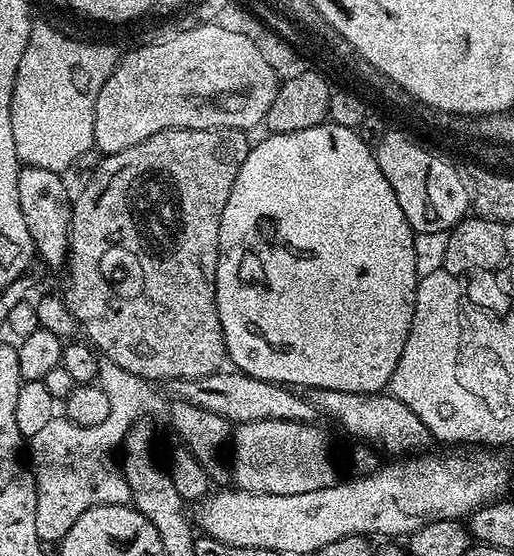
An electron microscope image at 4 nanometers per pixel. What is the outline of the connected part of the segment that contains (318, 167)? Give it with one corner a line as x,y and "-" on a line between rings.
332,123
307,127
306,130
291,131
290,133
272,133
265,135
261,142
250,148
247,159
239,167
239,175
235,175
235,187
231,187
231,195
227,199
227,207
223,207
223,219
219,223
219,259
217,260
217,306
219,307
219,323
223,327
225,336
225,352
228,360
233,361
234,370
246,373
248,377
254,377
260,381
271,381
282,387
299,387
305,385
306,390
330,389
331,391
355,391
356,393
380,393
392,382
393,372
399,363
399,355
403,355
403,347
407,343
407,335
413,326
413,308
417,298
417,282
419,280
415,271
415,234
413,228
407,223
403,215
403,207
399,207
399,199
395,199
395,191
391,191
391,183
383,179
383,171
379,171
376,152
363,139
359,139
357,130
339,127

